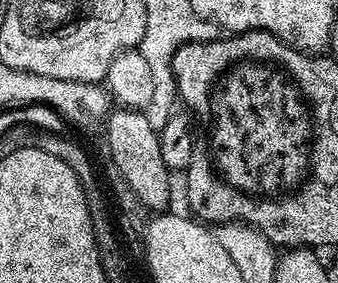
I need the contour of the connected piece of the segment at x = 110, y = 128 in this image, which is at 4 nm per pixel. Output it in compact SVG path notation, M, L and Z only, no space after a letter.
M114 109L104 119L104 126L109 154L113 157L110 158L112 165L117 167L146 211L164 211L173 194L173 186L169 183L171 172L167 164L163 164L163 152L159 152L159 132L151 128L147 116L140 109Z

